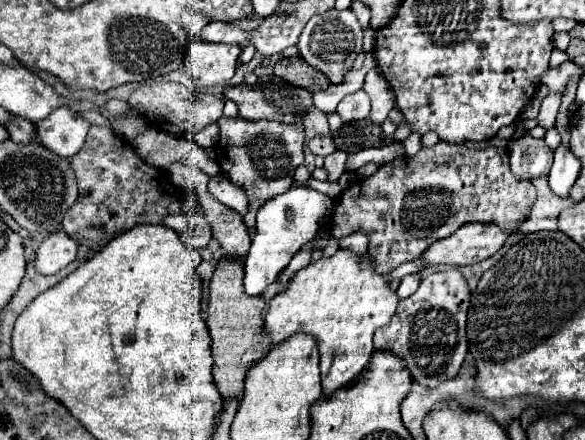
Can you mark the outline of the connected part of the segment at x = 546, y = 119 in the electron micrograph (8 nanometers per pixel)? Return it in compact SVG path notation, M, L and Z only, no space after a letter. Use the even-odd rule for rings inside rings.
M548 95L548 97L542 101L542 107L540 107L540 115L538 115L536 123L538 123L540 127L544 127L546 131L550 131L550 129L554 127L554 119L556 119L558 107L560 107L560 97Z

